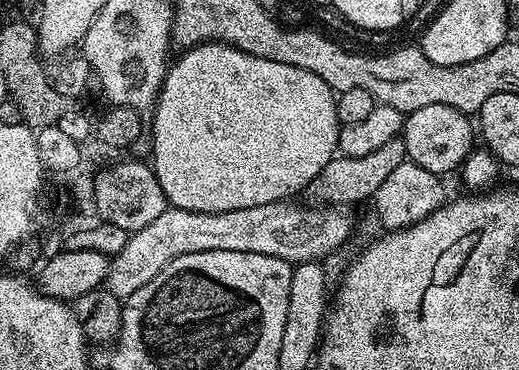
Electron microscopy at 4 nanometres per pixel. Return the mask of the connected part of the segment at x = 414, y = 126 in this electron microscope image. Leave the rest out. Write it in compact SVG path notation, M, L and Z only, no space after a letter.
M432 103L428 107L420 107L420 111L406 114L406 125L400 134L406 156L420 167L439 175L447 175L461 170L466 158L476 149L476 125L467 114L456 111L456 107L448 107L444 103Z

